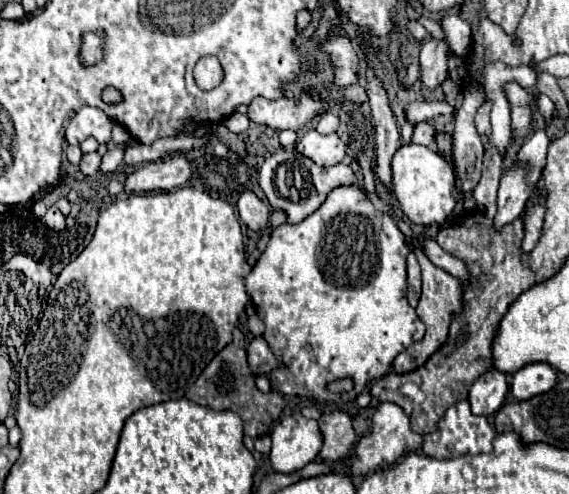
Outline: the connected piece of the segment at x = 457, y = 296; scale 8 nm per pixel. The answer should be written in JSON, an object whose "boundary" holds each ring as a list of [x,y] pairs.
{"boundary":[[[415,249],[415,255],[419,257],[421,263],[421,271],[423,271],[423,293],[421,293],[421,301],[417,305],[417,315],[419,319],[425,323],[427,333],[425,337],[411,345],[407,351],[403,351],[395,361],[393,361],[393,371],[395,373],[411,373],[415,371],[415,367],[423,367],[423,363],[447,341],[449,335],[449,327],[453,321],[453,315],[463,313],[463,287],[459,283],[459,279],[455,279],[453,275],[445,273],[443,269],[435,267],[421,249]]]}

